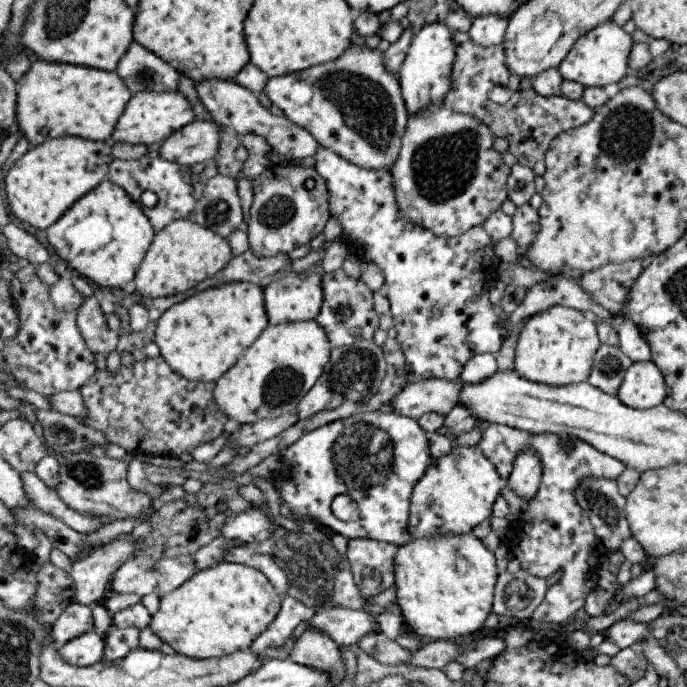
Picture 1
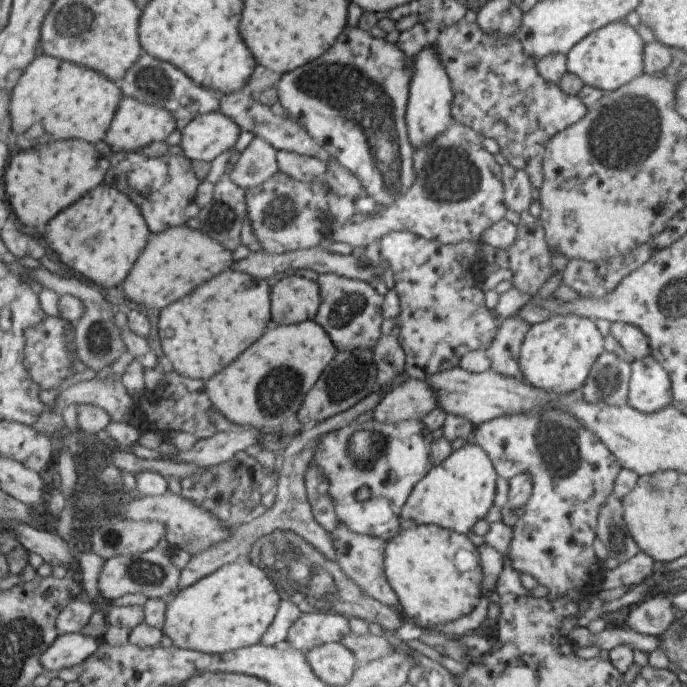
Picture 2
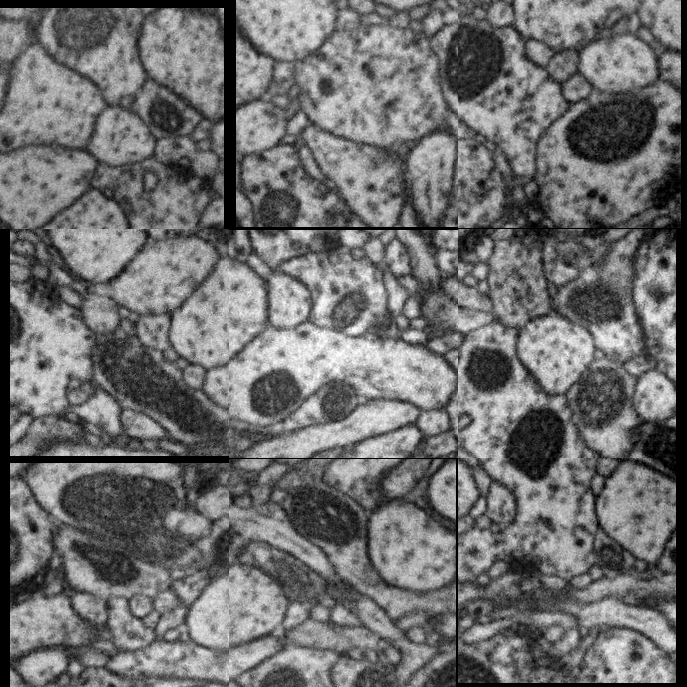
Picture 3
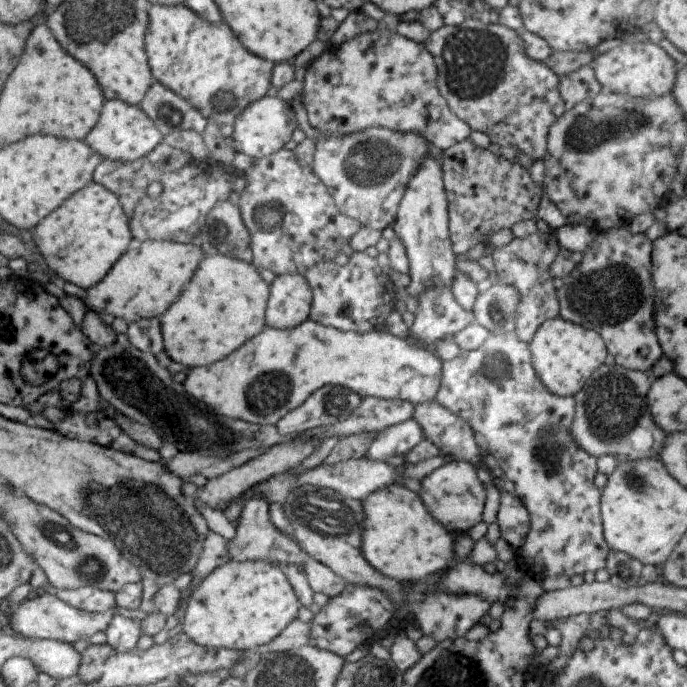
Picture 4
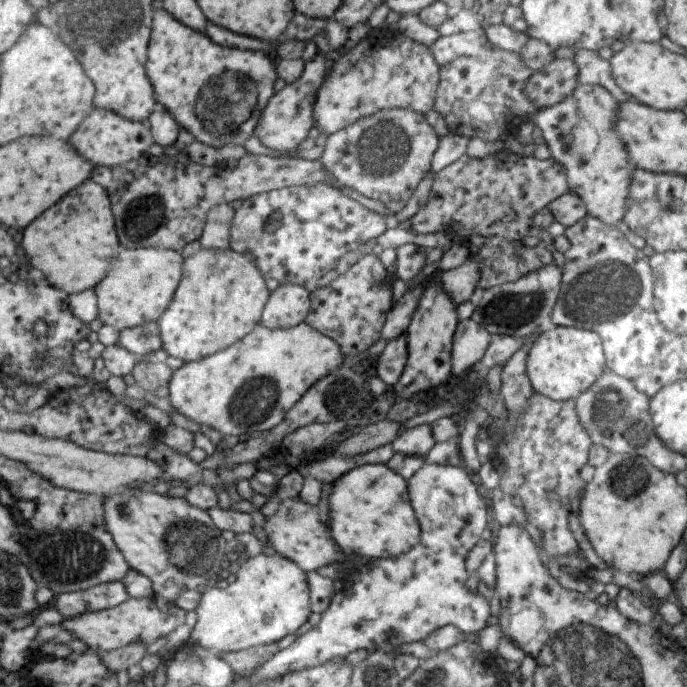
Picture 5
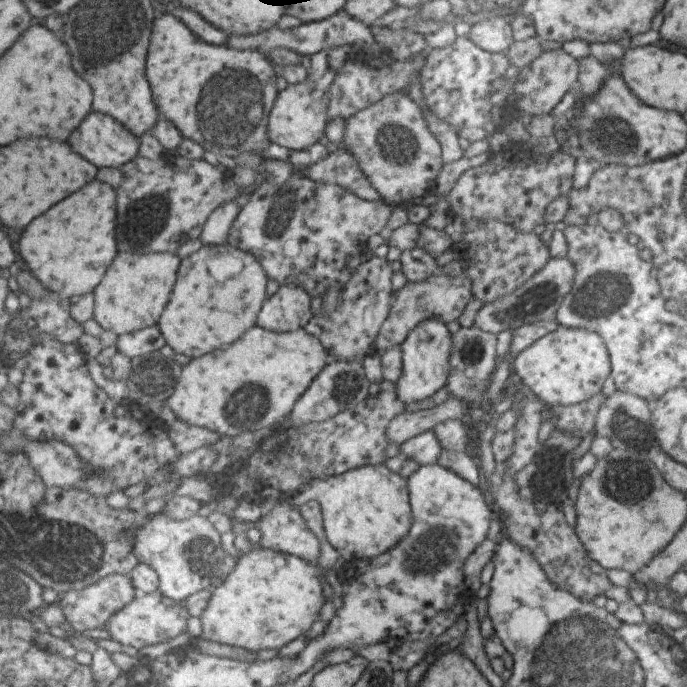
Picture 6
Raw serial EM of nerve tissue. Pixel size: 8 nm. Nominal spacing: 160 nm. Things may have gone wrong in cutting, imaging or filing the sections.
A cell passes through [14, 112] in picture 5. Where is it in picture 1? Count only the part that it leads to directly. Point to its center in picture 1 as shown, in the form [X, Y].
[54, 100]

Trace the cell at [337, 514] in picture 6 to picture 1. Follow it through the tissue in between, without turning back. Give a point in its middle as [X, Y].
[447, 585]

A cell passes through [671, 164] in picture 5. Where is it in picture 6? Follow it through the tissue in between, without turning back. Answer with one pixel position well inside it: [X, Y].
[615, 128]

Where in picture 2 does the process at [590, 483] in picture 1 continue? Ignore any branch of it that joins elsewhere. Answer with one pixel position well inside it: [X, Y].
[611, 531]

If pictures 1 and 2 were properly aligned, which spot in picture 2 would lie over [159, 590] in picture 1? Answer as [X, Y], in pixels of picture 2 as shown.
[159, 590]

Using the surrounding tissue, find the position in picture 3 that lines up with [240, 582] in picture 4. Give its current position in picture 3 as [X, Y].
[237, 583]

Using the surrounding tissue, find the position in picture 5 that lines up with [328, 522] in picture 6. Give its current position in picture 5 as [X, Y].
[328, 522]

